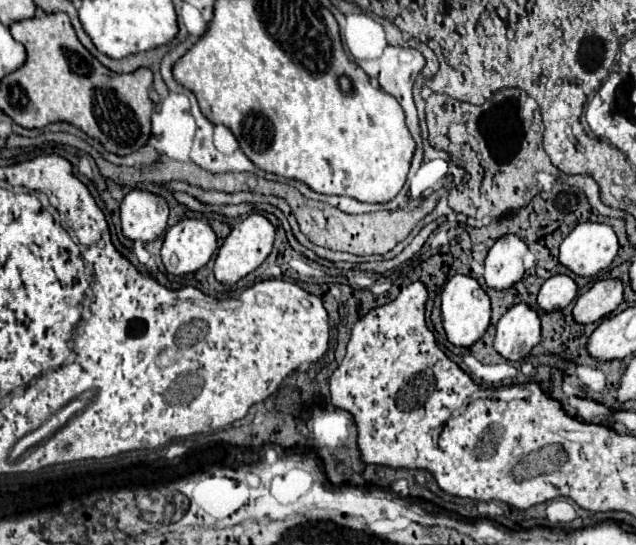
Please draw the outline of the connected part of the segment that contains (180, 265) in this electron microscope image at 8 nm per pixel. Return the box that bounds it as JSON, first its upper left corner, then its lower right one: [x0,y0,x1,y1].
[162,219,216,275]

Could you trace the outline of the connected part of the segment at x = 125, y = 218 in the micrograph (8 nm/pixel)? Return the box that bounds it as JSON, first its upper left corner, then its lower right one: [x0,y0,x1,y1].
[120,191,168,243]

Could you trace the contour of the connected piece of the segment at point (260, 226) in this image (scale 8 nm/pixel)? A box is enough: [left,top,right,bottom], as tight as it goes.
[214,213,274,285]

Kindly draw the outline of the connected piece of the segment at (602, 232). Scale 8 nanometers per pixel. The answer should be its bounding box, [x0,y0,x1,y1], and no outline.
[558,223,618,277]

